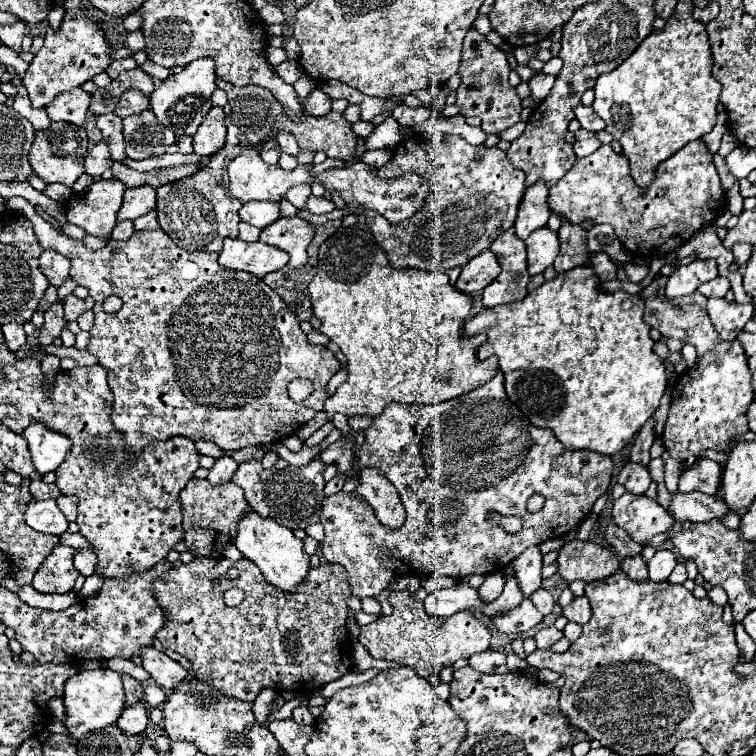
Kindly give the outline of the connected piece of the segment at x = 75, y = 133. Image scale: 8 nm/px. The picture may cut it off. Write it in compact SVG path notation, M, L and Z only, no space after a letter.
M66 121L50 123L48 129L36 133L32 149L28 153L28 161L32 169L44 179L44 183L62 183L72 187L76 179L84 173L84 165L80 159L84 159L84 153L88 152L88 142L86 129L80 129Z

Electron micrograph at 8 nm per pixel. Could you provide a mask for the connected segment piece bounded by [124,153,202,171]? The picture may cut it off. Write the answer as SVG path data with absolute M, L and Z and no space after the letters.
M162 153L156 157L148 157L148 159L126 159L124 165L136 171L154 171L154 169L164 169L164 167L172 167L172 165L182 165L182 163L194 163L194 161L202 161L202 157L196 157L196 153L190 153L188 157L184 157L182 153Z

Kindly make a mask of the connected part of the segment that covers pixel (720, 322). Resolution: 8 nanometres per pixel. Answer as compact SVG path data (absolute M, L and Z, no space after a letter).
M708 299L708 315L724 341L734 341L744 325L752 319L752 313L754 307L750 303L740 305L728 299Z

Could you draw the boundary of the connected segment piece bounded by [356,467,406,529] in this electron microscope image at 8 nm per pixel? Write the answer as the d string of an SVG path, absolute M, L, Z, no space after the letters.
M370 467L364 469L360 475L362 477L356 493L372 505L378 521L386 529L400 529L400 525L406 519L406 511L404 505L400 503L396 487L390 485L390 481L378 469Z

